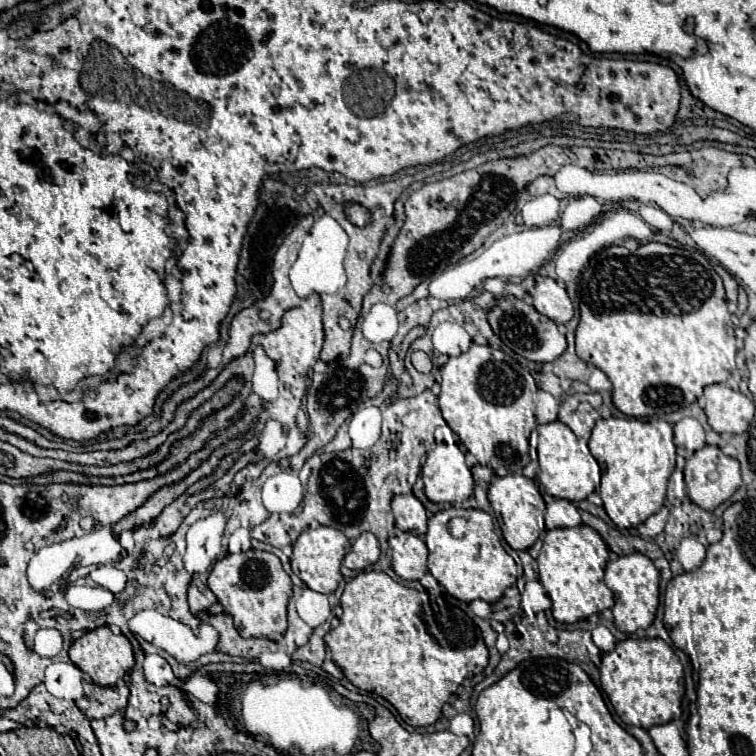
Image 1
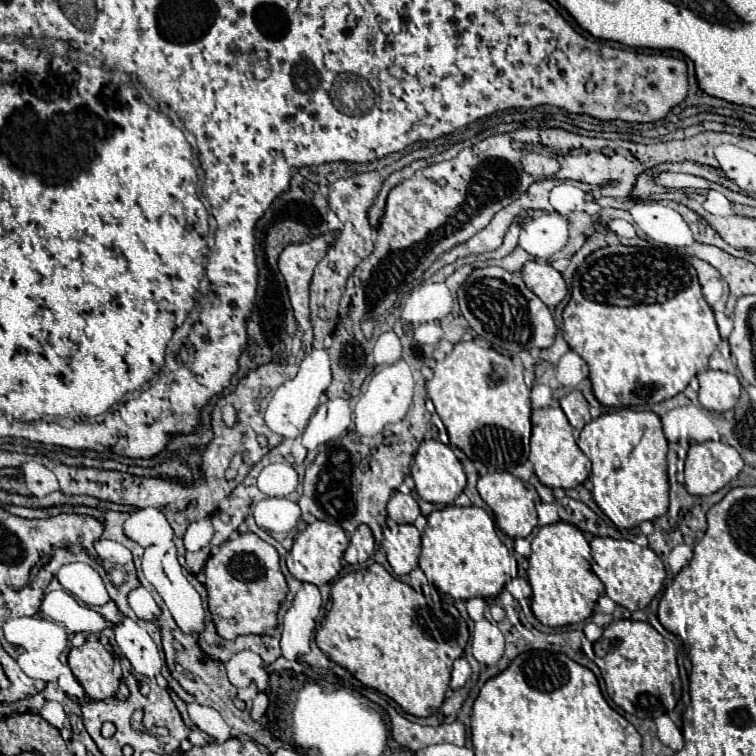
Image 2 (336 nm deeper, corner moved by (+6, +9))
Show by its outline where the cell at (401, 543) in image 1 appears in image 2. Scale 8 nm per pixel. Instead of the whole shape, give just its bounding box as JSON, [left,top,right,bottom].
[382,521,420,575]

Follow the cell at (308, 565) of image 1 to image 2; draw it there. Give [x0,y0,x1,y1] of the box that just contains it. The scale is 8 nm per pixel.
[290,521,350,587]

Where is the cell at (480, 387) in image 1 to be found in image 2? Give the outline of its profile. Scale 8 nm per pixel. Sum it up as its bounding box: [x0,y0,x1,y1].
[426,341,532,473]

